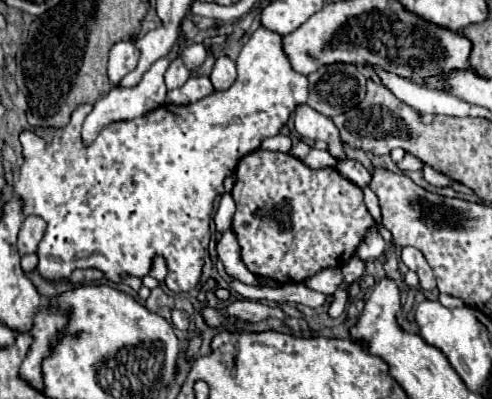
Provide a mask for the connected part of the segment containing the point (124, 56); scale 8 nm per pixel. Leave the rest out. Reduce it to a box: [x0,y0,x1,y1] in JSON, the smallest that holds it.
[107,41,139,87]

